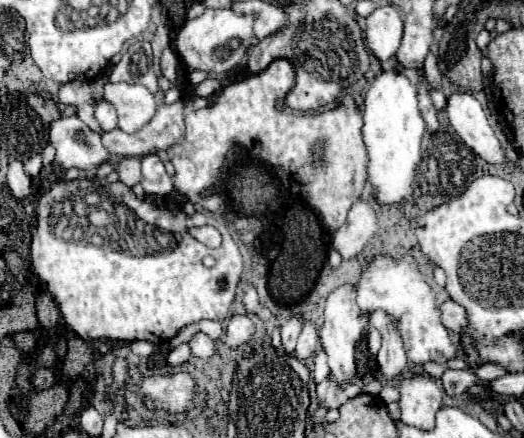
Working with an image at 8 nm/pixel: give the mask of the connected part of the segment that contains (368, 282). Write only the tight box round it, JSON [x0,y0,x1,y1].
[357,257,457,365]

